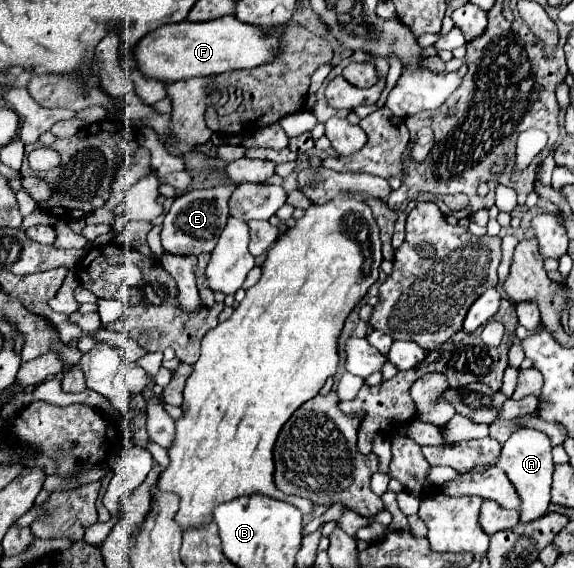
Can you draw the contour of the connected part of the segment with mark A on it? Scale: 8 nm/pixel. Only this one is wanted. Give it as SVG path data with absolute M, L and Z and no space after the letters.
M518 429L512 433L512 437L504 443L502 455L498 459L498 467L508 475L512 485L516 487L516 493L520 497L520 523L530 523L548 513L550 505L550 483L552 483L552 447L550 439L536 429Z

